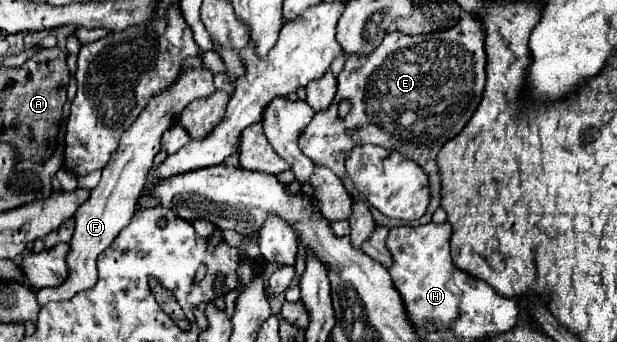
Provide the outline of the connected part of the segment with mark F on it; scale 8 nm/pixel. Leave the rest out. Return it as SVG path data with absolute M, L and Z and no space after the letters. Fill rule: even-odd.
M205 66L199 68L183 68L179 80L173 82L173 86L165 88L161 96L155 96L153 102L145 106L141 116L137 116L135 124L131 124L129 130L125 130L125 136L121 136L121 144L117 146L117 152L113 152L109 164L103 168L103 176L99 186L91 192L89 200L75 212L75 234L69 242L69 254L67 254L67 280L57 288L41 288L39 290L39 304L47 302L61 302L71 300L77 292L93 288L97 284L97 256L111 246L111 242L117 238L117 234L131 222L137 198L147 182L147 172L153 168L153 158L161 150L161 136L169 126L175 122L177 116L187 108L189 102L197 98L207 98L215 92L213 86L213 72Z

